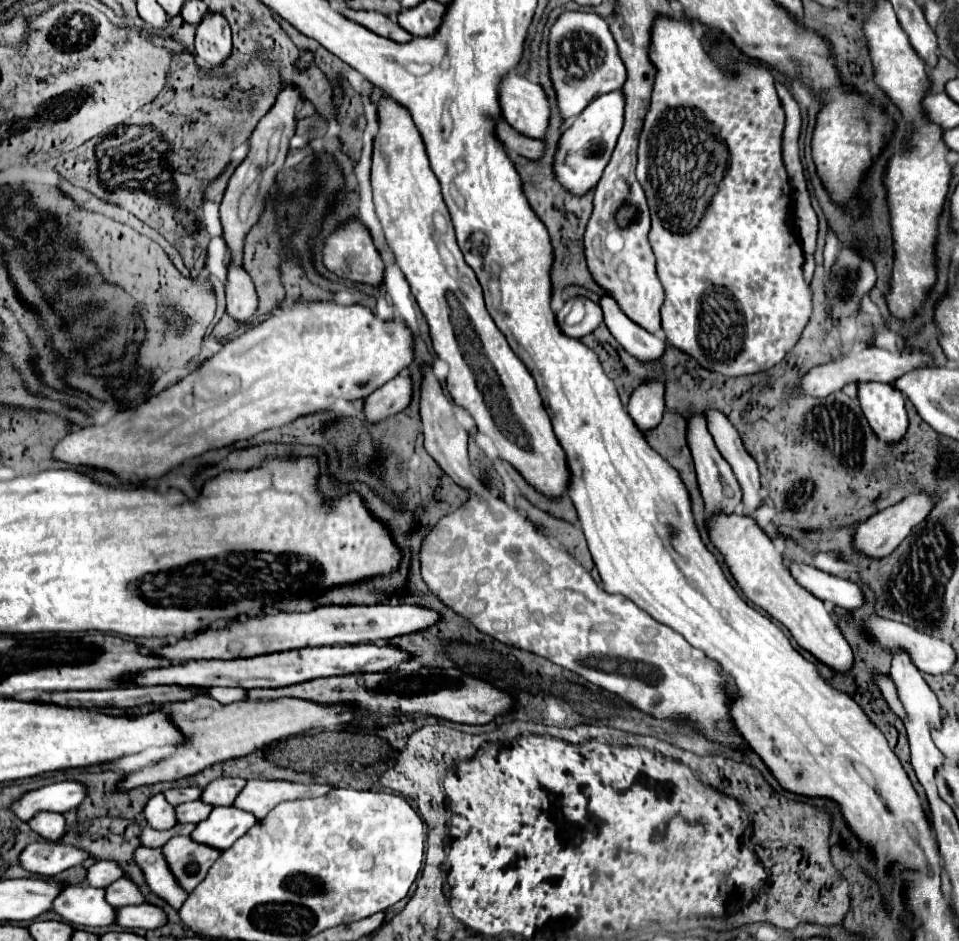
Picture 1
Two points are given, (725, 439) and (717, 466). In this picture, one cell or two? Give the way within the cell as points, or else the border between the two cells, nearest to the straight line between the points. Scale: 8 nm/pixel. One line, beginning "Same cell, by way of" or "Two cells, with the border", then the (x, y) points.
Two cells, with the border (704, 416), (707, 421), (708, 431), (712, 435), (718, 451), (730, 464), (742, 488), (743, 499), (740, 513)

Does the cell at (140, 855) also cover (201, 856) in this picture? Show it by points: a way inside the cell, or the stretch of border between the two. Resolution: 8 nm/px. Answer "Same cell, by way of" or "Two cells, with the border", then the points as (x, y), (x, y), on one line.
Two cells, with the border (162, 847), (163, 854), (167, 859), (167, 866), (170, 866), (171, 874), (175, 875), (179, 886), (182, 886), (183, 890), (189, 892)

